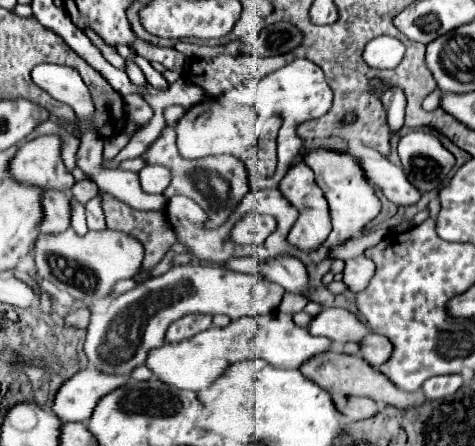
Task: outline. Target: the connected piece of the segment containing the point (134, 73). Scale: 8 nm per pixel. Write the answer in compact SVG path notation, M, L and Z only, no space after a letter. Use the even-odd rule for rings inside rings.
M128 60L128 70L126 70L126 74L128 74L128 78L130 78L136 86L146 86L146 84L148 84L146 78L144 78L144 74L142 74L142 70L140 70L132 60Z

